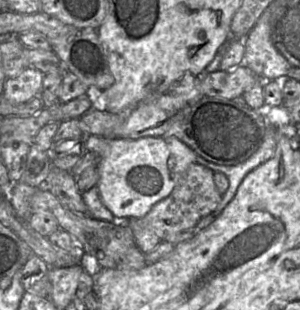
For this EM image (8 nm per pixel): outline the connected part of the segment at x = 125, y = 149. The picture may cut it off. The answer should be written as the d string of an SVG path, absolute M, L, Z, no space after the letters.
M85 136L85 148L100 157L97 165L97 188L102 203L118 221L140 219L152 207L169 196L197 154L176 137L142 137L138 139Z

